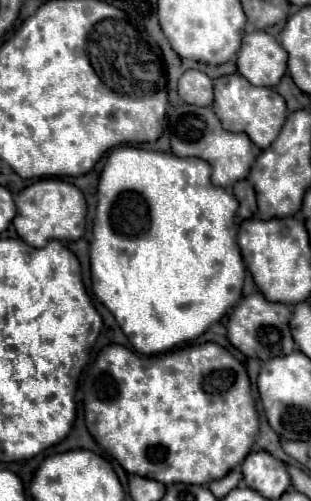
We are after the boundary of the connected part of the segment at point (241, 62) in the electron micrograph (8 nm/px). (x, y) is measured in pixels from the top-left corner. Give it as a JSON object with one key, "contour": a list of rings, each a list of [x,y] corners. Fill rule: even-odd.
{"contour":[[[250,32],[242,38],[236,66],[254,86],[274,88],[286,72],[286,50],[268,32]]]}

